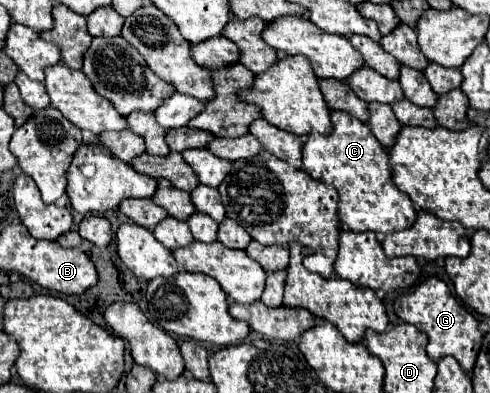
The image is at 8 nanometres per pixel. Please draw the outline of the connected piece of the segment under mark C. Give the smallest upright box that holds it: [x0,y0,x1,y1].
[302,112,416,232]

